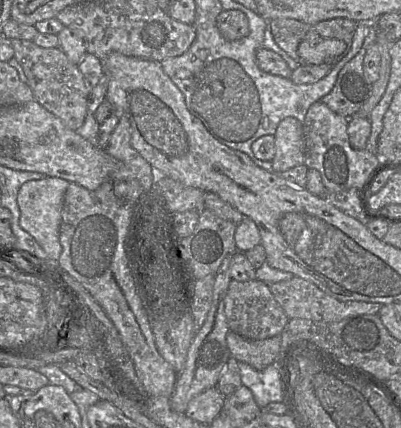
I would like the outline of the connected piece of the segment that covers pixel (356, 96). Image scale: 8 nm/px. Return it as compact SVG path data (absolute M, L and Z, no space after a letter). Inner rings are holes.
M373 22L368 23L368 32L359 52L343 66L332 90L320 100L347 119L359 111L370 95L372 84L365 77L363 61L368 47L376 39L377 27Z

